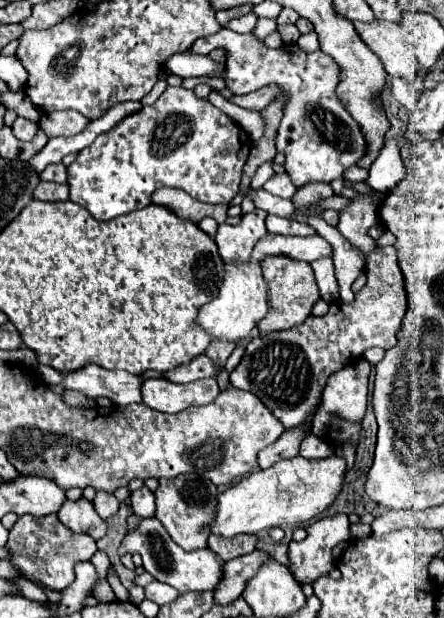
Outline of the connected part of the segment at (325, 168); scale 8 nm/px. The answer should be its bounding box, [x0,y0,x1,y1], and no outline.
[192,27,368,187]

